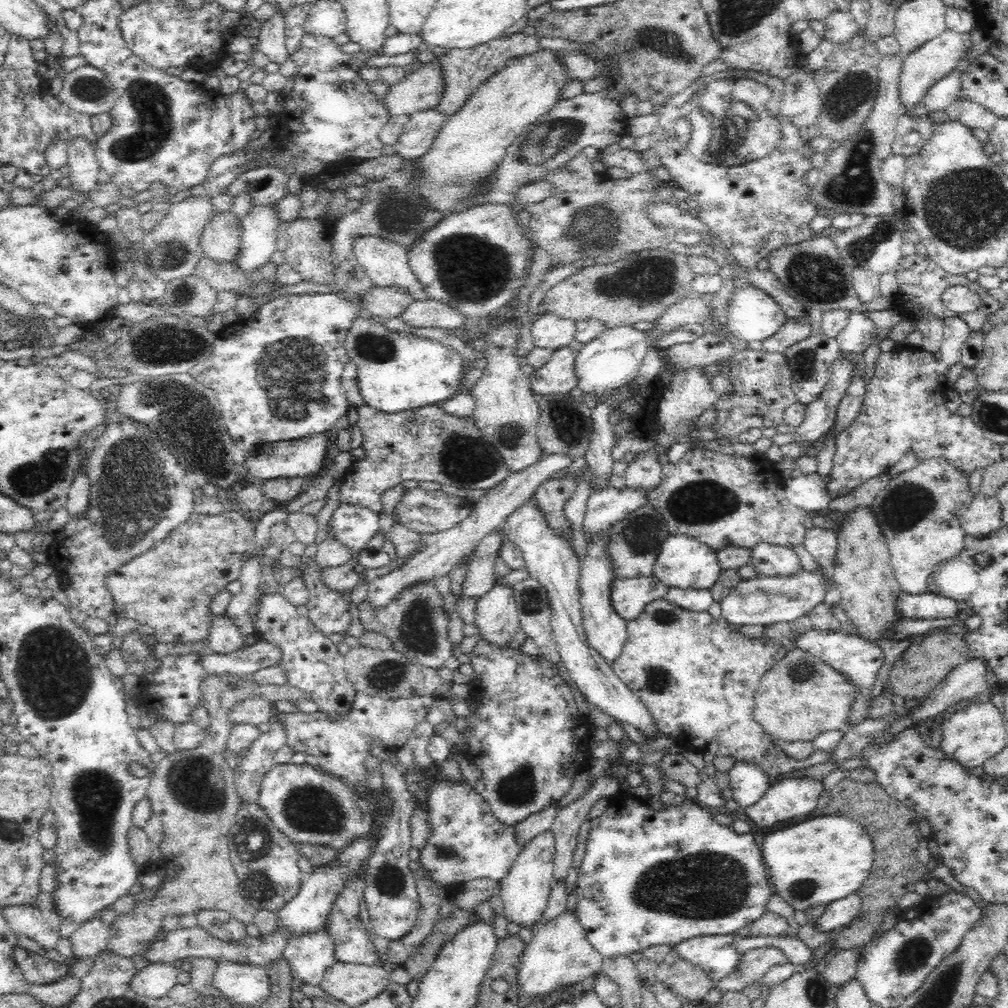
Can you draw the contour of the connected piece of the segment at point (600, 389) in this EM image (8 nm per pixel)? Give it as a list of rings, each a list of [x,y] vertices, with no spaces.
[[[634,326],[607,328],[602,335],[583,346],[575,358],[577,393],[594,394],[597,400],[610,400],[616,388],[630,384],[642,366],[649,350],[646,332]]]

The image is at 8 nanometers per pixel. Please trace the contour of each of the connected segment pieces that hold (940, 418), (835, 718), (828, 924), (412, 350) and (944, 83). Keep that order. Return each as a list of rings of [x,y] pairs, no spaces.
[[[954,315],[945,319],[943,344],[936,354],[926,352],[921,348],[880,354],[875,364],[875,373],[870,378],[870,383],[867,384],[858,416],[835,438],[833,467],[829,473],[832,480],[827,484],[831,498],[850,494],[871,478],[888,473],[889,468],[894,466],[906,452],[910,451],[916,454],[917,461],[931,458],[944,459],[968,474],[976,469],[982,468],[984,470],[1002,459],[1000,443],[984,438],[982,429],[974,424],[970,416],[952,413],[946,406],[946,397],[944,396],[946,388],[944,388],[945,383],[942,382],[943,376],[948,372],[950,366],[954,366],[961,360],[962,346],[970,333],[970,327],[966,321],[959,315]]]
[[[796,648],[789,650],[786,656],[779,660],[760,680],[755,693],[753,720],[774,738],[787,742],[813,742],[822,732],[848,729],[848,720],[852,715],[853,705],[858,694],[859,687],[853,684],[844,673],[834,670],[822,662],[818,656]]]
[[[854,892],[840,900],[832,901],[824,913],[815,920],[815,929],[818,932],[832,932],[846,926],[859,913],[862,906],[859,892]]]
[[[356,318],[353,320],[347,332],[346,351],[350,361],[357,366],[357,382],[364,402],[380,412],[394,414],[394,412],[406,412],[406,410],[436,403],[441,404],[456,393],[463,391],[462,383],[465,376],[463,356],[442,343],[422,339],[411,333],[394,332],[372,319]]]
[[[956,68],[950,74],[940,79],[936,84],[930,87],[930,90],[924,94],[922,104],[930,109],[930,112],[944,111],[951,104],[960,99],[960,86],[962,86],[963,71]]]

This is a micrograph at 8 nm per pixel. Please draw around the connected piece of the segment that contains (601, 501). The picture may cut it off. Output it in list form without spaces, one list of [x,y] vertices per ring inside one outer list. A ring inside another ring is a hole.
[[[612,487],[592,492],[587,500],[583,521],[587,540],[602,536],[606,530],[611,530],[618,520],[640,508],[647,501],[647,494],[630,488],[616,490]]]

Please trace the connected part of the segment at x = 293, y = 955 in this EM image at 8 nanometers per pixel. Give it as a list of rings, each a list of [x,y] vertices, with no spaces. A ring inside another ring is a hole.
[[[325,926],[318,932],[290,938],[282,956],[290,964],[293,977],[310,986],[320,985],[328,968],[338,961],[334,941]]]

